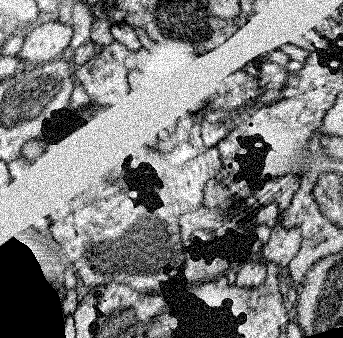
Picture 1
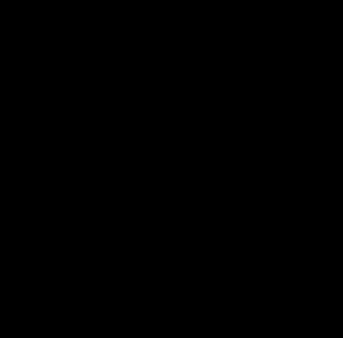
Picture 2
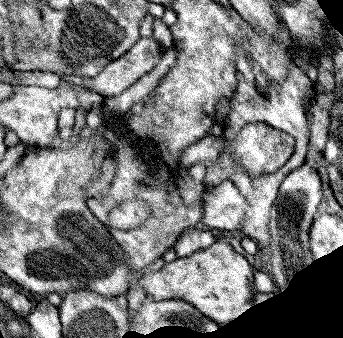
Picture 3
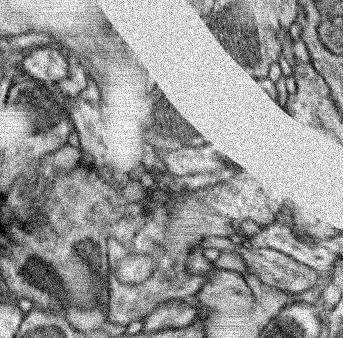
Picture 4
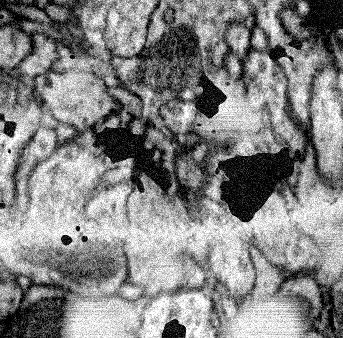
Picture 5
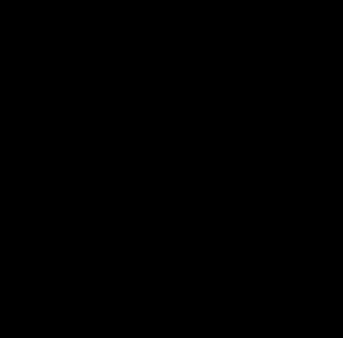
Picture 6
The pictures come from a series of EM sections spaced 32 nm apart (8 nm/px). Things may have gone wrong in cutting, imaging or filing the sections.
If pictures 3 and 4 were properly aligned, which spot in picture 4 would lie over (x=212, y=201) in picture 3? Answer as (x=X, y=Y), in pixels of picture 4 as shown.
(x=215, y=280)

